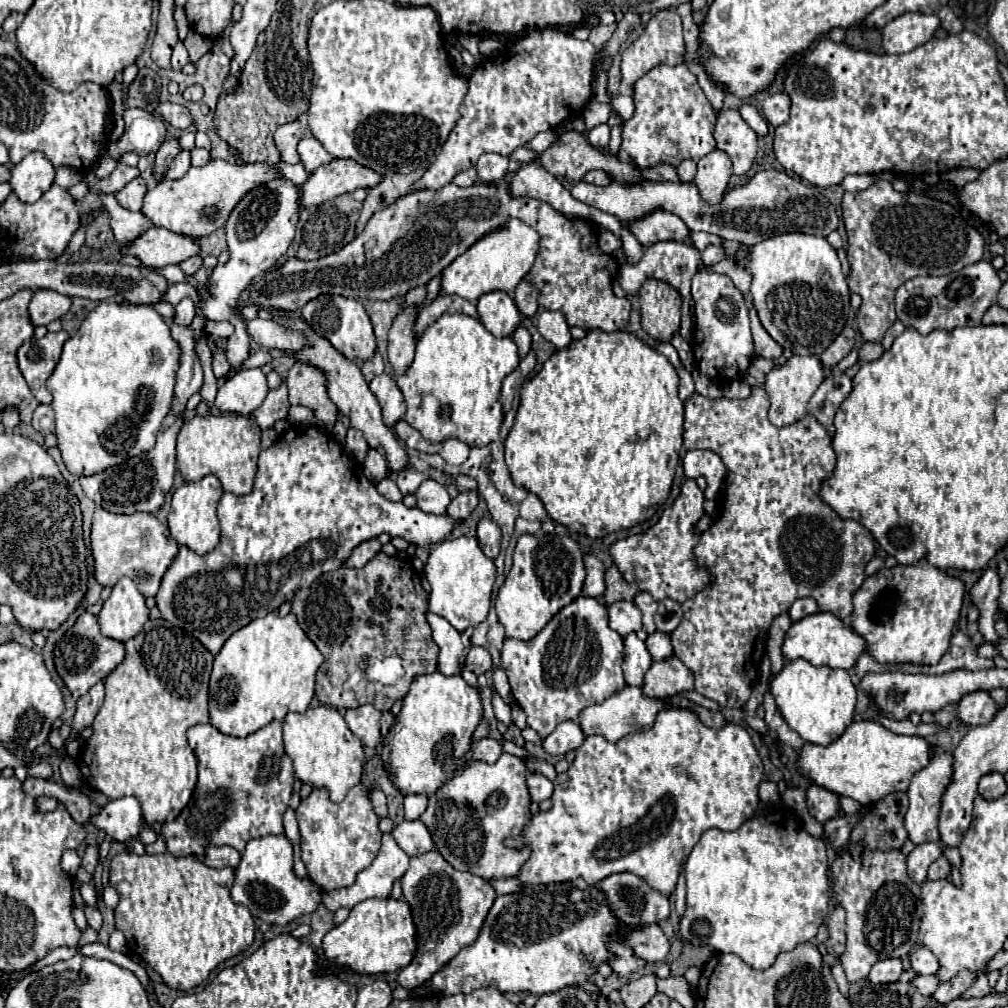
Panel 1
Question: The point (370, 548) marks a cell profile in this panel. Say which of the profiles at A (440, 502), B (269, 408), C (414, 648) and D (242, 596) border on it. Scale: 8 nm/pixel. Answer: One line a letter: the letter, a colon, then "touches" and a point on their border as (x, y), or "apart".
A: apart
B: apart
C: touches (365, 564)
D: touches (358, 546)

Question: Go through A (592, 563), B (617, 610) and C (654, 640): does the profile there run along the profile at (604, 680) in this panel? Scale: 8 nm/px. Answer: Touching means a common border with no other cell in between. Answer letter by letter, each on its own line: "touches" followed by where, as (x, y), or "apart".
A: touches (591, 596)
B: touches (610, 626)
C: apart

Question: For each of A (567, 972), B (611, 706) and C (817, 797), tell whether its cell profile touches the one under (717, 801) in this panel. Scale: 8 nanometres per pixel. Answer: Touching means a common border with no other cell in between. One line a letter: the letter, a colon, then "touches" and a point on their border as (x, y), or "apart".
A: touches (561, 882)
B: touches (629, 732)
C: apart

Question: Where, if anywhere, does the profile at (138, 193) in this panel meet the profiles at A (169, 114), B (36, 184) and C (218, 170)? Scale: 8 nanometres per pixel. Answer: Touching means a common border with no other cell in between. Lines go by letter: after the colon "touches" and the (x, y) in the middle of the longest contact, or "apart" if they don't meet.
A: apart
B: apart
C: touches (143, 200)

